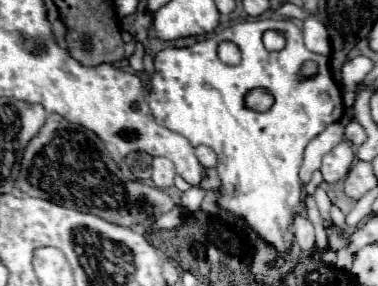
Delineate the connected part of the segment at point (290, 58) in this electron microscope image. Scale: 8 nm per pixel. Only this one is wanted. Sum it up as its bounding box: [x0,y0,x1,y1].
[148,20,344,254]

